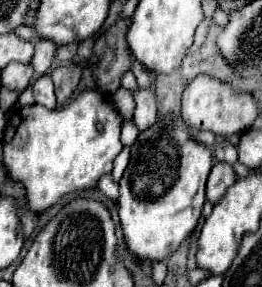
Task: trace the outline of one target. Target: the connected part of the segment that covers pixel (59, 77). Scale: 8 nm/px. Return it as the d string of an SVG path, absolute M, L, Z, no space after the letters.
M68 65L68 67L58 67L50 73L52 81L54 81L54 91L56 91L56 99L58 105L64 105L66 99L72 95L72 91L76 89L78 81L80 81L80 67L78 65Z

